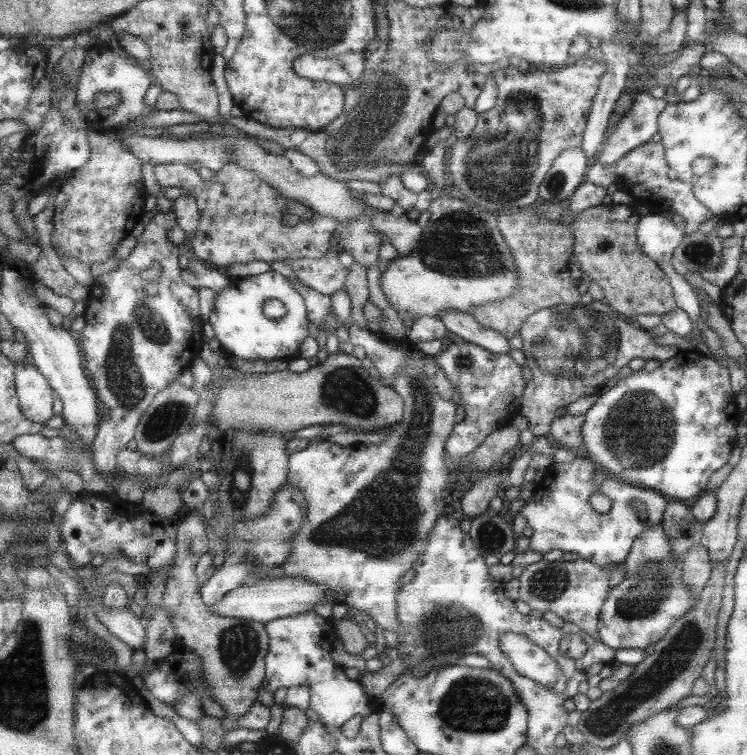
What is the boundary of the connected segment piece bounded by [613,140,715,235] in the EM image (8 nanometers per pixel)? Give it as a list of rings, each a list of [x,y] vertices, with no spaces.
[[[652,140],[630,150],[626,156],[622,156],[616,164],[614,170],[622,182],[626,182],[626,191],[634,201],[640,205],[647,205],[651,209],[662,208],[675,212],[684,218],[686,223],[685,235],[696,233],[702,224],[715,215],[698,199],[695,198],[693,187],[689,183],[671,180],[668,177],[668,163],[664,159],[664,147],[661,142]]]

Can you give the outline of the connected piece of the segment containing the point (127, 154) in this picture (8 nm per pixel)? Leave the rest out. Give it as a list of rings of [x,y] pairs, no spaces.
[[[115,132],[115,136],[99,136],[94,138],[96,148],[92,162],[82,166],[70,174],[68,182],[63,181],[55,201],[55,232],[54,245],[58,245],[57,251],[62,256],[68,255],[69,258],[78,258],[81,262],[88,265],[103,263],[118,256],[120,244],[130,237],[131,232],[141,223],[149,219],[144,211],[146,210],[146,199],[149,197],[144,186],[143,158],[138,156],[130,145],[126,145],[120,135]]]

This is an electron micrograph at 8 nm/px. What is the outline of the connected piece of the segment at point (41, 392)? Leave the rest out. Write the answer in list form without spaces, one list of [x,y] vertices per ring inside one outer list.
[[[27,359],[18,363],[16,373],[20,402],[28,418],[44,423],[54,418],[54,400],[58,394],[55,387],[33,362]]]

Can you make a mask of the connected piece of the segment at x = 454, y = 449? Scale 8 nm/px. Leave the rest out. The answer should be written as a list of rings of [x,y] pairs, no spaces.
[[[464,341],[464,344],[454,343],[446,352],[436,355],[437,361],[447,371],[448,377],[458,387],[462,406],[465,407],[466,416],[453,430],[448,439],[447,452],[453,460],[472,454],[478,449],[488,436],[498,428],[520,415],[520,400],[524,390],[524,378],[520,366],[512,360],[509,354],[494,354],[475,343]]]

